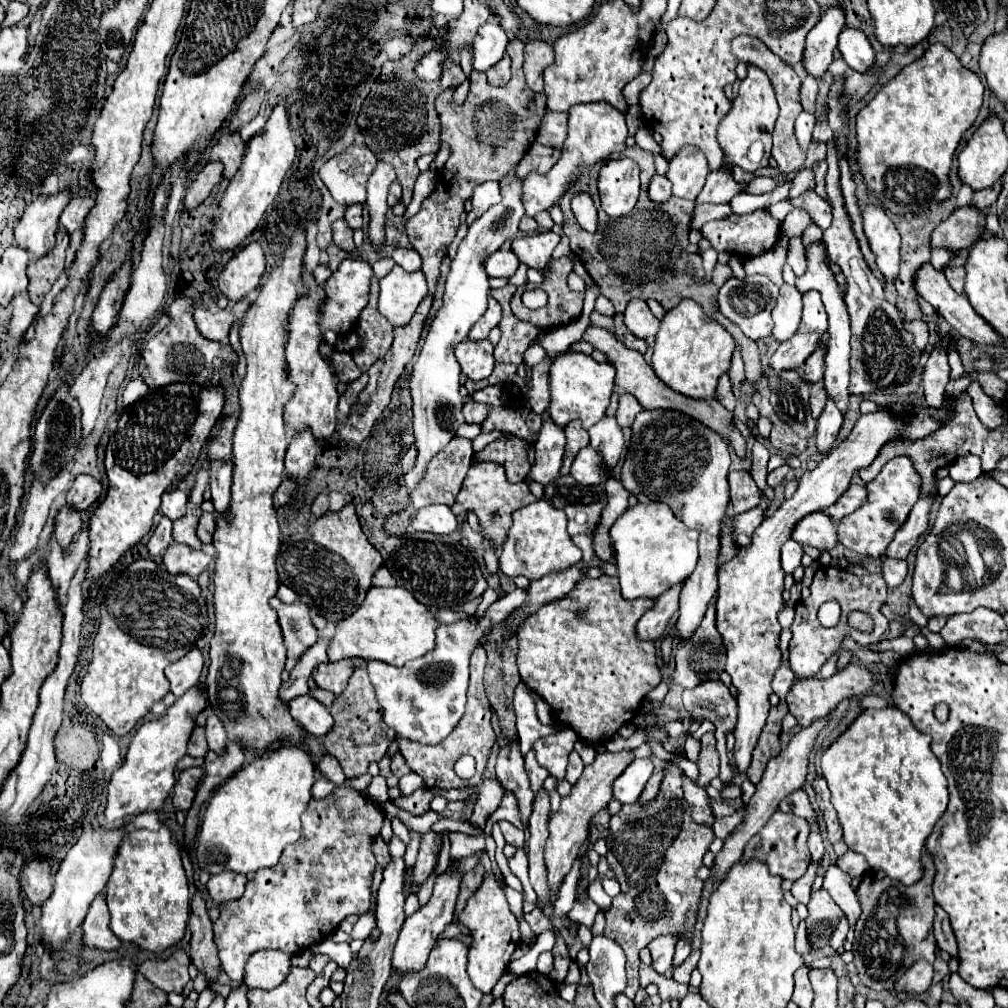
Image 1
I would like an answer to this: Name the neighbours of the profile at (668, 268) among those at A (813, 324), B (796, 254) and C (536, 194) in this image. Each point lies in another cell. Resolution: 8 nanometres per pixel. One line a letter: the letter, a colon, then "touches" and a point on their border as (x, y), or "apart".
A: apart
B: apart
C: touches (576, 181)

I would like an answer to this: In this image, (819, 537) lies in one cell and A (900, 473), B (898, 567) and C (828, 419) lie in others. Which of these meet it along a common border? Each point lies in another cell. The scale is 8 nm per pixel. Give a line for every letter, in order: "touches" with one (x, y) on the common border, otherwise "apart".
A: touches (837, 532)
B: apart
C: apart

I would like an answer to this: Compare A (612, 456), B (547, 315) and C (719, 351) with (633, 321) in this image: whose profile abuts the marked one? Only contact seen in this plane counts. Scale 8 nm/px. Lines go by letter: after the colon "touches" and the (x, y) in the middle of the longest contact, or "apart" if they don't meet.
A: apart
B: apart
C: touches (658, 329)

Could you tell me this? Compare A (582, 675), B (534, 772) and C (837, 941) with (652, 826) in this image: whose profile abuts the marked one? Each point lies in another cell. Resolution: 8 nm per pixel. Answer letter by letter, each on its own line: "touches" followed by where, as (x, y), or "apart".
A: apart
B: apart
C: apart

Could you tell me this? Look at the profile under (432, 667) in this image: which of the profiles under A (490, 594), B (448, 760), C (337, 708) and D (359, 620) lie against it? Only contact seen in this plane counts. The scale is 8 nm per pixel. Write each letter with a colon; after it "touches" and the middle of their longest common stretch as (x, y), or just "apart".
A: touches (487, 607)
B: touches (457, 721)
C: touches (380, 711)
D: touches (410, 660)

